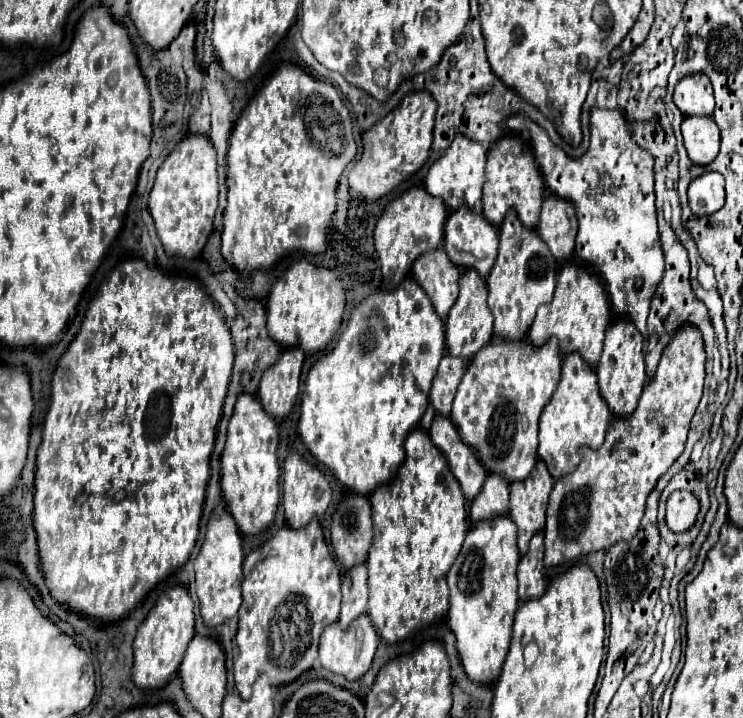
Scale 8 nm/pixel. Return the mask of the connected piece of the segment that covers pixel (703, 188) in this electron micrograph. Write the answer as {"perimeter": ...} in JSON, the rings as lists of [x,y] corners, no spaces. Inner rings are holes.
{"perimeter":[[[707,172],[689,186],[689,206],[697,216],[717,212],[725,202],[725,180],[719,172]]]}

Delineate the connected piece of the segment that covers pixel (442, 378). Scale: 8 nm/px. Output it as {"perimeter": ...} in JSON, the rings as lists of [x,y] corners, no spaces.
{"perimeter":[[[445,354],[439,364],[439,372],[433,380],[433,386],[431,386],[431,404],[437,414],[441,414],[441,416],[451,414],[455,390],[461,382],[463,374],[465,374],[465,366],[461,364],[461,360],[453,358],[451,354]]]}

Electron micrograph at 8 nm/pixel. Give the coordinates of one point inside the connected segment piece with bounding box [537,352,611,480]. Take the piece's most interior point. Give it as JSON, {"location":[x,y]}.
{"location":[576,416]}

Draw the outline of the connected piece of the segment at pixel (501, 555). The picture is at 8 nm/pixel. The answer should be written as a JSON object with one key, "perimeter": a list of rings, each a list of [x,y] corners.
{"perimeter":[[[495,516],[493,520],[477,522],[467,532],[463,548],[447,574],[451,590],[449,626],[457,638],[459,658],[471,682],[487,682],[491,686],[499,678],[509,650],[513,616],[519,608],[517,564],[517,528],[509,516]]]}

